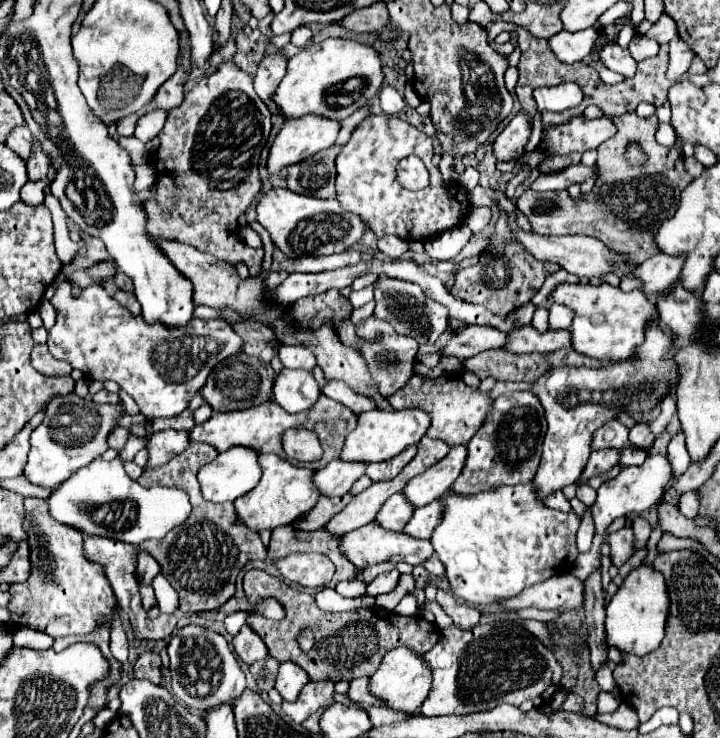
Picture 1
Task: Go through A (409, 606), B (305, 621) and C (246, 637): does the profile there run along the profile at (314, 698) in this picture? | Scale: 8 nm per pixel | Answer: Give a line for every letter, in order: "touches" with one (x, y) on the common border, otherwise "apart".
A: apart
B: touches (322, 680)
C: apart

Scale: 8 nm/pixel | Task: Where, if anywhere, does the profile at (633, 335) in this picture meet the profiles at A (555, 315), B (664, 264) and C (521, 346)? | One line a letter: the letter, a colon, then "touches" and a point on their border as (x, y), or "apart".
A: touches (568, 308)
B: touches (645, 295)
C: touches (571, 337)

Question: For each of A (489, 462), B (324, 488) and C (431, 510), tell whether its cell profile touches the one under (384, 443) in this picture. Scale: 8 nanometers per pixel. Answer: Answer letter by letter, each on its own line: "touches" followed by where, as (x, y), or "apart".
A: apart
B: touches (351, 462)
C: apart

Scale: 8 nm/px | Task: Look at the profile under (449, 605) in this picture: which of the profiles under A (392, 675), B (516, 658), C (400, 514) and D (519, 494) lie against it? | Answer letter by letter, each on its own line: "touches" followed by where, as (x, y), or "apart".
A: apart
B: touches (467, 629)
C: apart
D: touches (459, 600)

